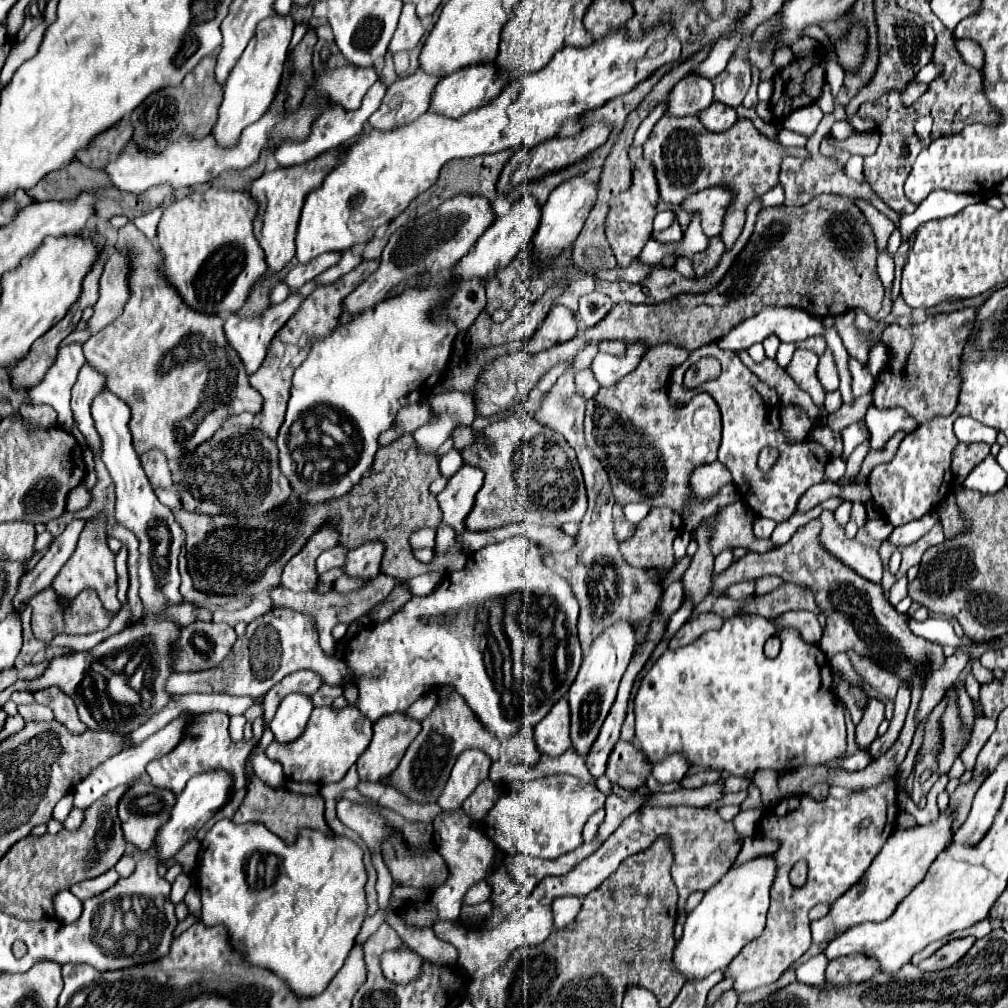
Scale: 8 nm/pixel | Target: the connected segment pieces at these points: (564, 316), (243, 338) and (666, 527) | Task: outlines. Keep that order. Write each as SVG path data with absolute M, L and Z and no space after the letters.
M553 306L543 324L537 328L533 338L525 344L527 354L539 354L553 344L563 344L577 336L577 322L573 318L573 312L565 306Z
M289 294L281 304L275 304L275 306L269 306L263 316L253 316L253 318L241 318L237 314L231 314L225 322L225 336L229 340L229 344L237 350L239 358L243 360L245 364L245 370L247 374L253 374L259 364L263 362L263 356L267 354L267 348L269 348L269 342L273 340L275 332L279 332L279 328L295 314L295 310L299 308L301 304L301 294Z
M653 508L647 516L647 520L641 520L637 524L637 532L633 538L623 540L621 542L621 552L623 558L635 566L635 568L643 568L643 570L653 570L653 568L673 568L677 559L673 556L673 540L681 534L683 530L683 520L679 514L671 512L671 508Z

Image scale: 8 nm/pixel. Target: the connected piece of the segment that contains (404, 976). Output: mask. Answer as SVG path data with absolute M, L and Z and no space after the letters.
M401 946L395 952L385 952L381 956L381 968L383 968L383 976L387 976L387 980L397 982L397 984L407 984L411 980L415 980L415 976L419 976L419 964L421 964L421 956L415 954L409 946Z

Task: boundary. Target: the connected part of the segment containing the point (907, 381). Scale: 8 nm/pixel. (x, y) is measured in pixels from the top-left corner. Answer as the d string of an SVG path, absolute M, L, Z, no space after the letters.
M968 306L951 314L929 316L923 324L911 328L887 326L883 330L883 344L891 346L893 358L889 368L879 376L873 388L873 402L877 408L903 406L913 418L923 424L933 416L947 416L955 410L959 398L959 362L963 348L975 324L975 308Z

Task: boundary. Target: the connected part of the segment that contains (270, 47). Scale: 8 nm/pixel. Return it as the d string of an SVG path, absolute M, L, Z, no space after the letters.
M275 14L259 22L255 36L249 40L243 56L231 70L227 82L225 82L225 98L219 108L219 118L213 128L215 140L223 144L233 144L243 128L259 120L263 112L267 112L271 100L275 98L275 92L279 88L281 76L283 76L283 66L285 66L285 54L287 54L287 44L291 42L295 22L291 14Z

